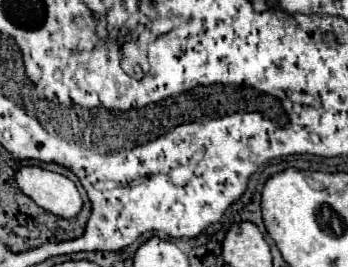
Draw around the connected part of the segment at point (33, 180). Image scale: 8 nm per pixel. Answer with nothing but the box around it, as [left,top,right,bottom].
[16,167,82,219]

